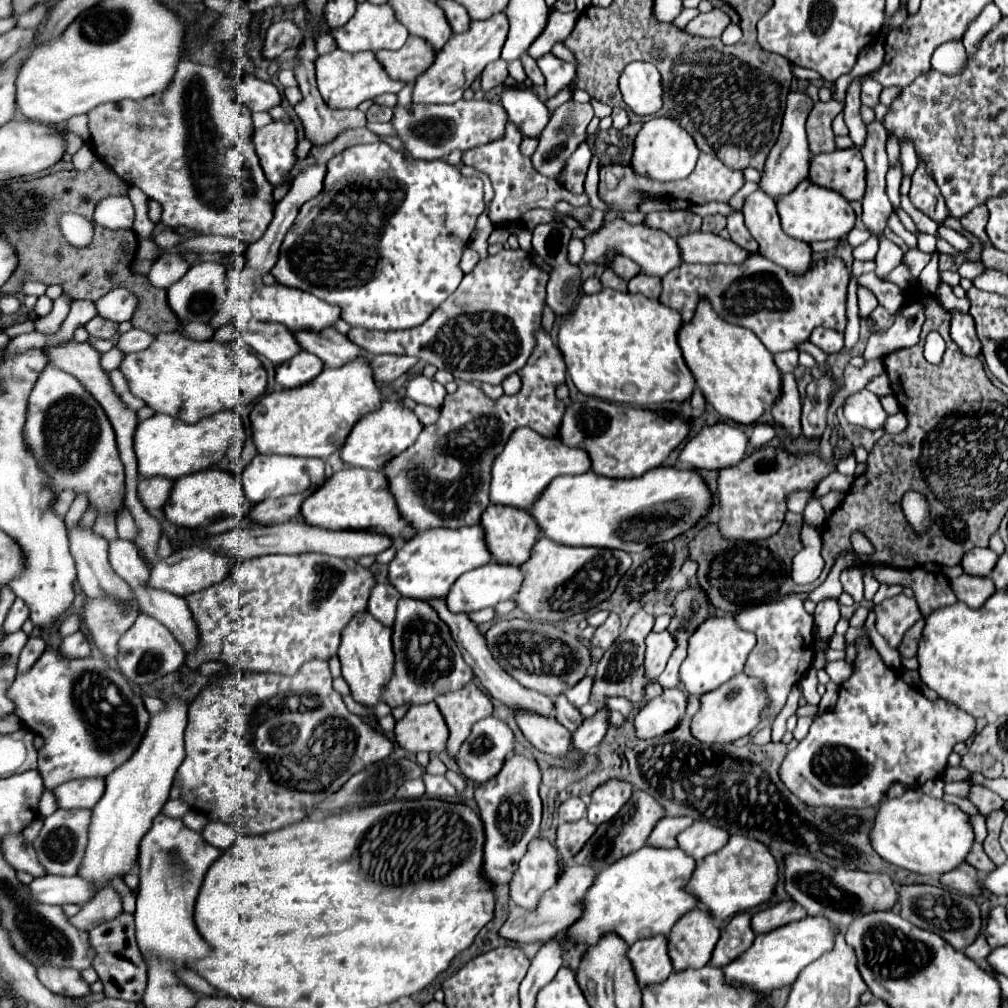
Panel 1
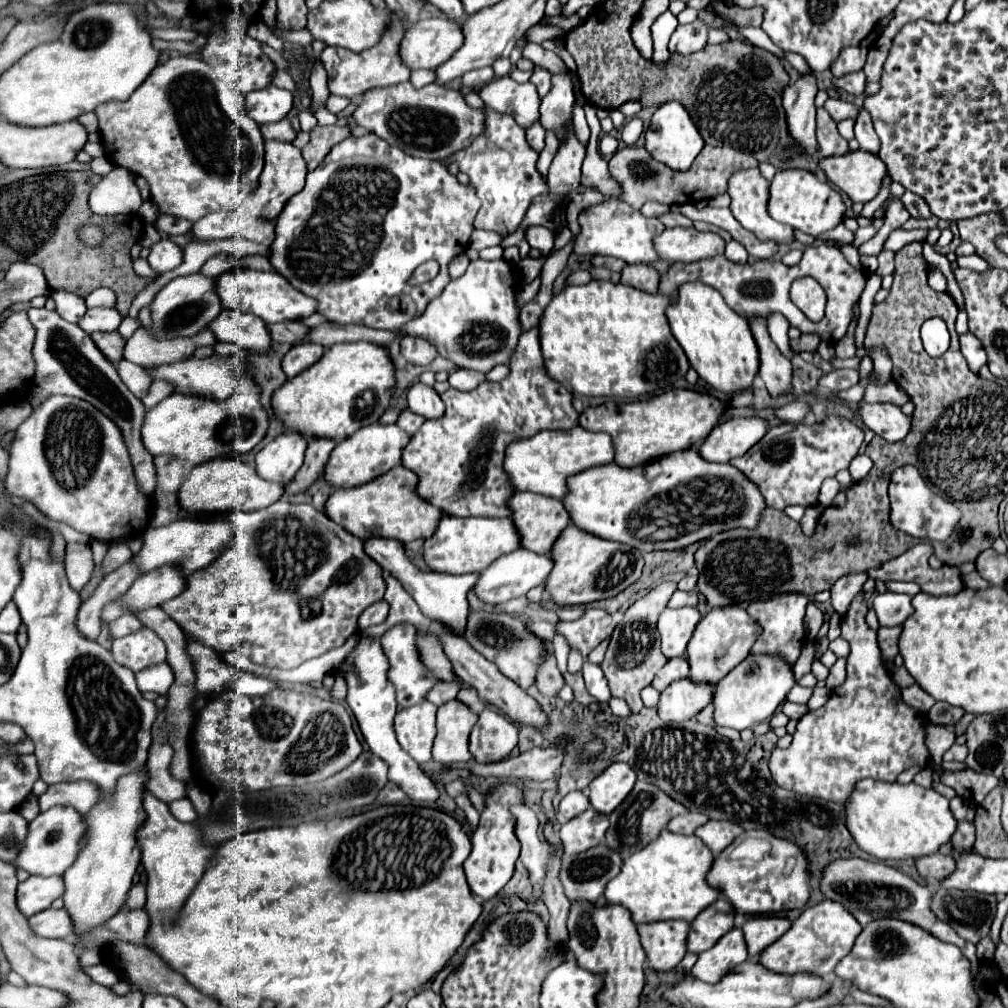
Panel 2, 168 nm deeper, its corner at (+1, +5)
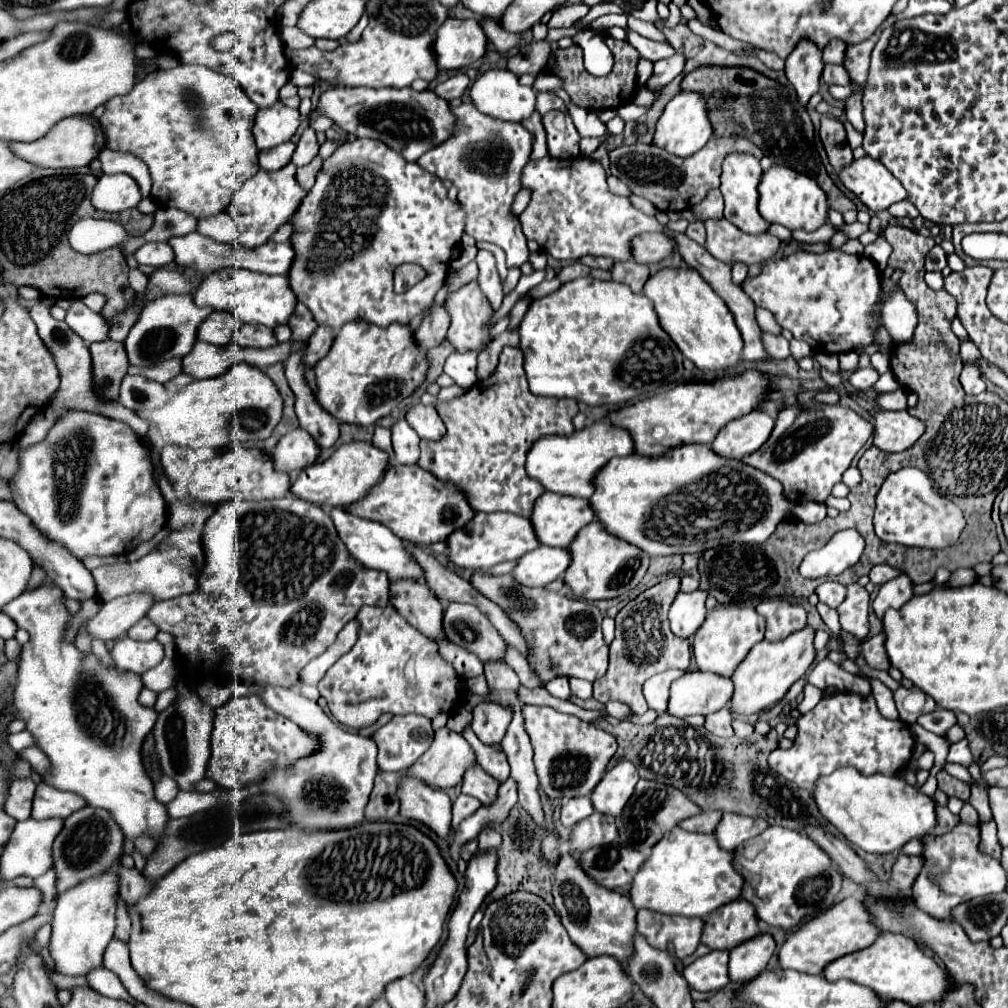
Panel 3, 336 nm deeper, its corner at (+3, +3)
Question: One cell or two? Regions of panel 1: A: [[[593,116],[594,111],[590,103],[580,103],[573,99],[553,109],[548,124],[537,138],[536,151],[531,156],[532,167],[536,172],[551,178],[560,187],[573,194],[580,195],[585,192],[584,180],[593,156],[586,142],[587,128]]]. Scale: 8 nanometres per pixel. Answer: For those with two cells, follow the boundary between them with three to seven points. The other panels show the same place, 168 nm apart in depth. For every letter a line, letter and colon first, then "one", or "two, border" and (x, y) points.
A: two, border (585, 141), (566, 161), (562, 172), (564, 186)

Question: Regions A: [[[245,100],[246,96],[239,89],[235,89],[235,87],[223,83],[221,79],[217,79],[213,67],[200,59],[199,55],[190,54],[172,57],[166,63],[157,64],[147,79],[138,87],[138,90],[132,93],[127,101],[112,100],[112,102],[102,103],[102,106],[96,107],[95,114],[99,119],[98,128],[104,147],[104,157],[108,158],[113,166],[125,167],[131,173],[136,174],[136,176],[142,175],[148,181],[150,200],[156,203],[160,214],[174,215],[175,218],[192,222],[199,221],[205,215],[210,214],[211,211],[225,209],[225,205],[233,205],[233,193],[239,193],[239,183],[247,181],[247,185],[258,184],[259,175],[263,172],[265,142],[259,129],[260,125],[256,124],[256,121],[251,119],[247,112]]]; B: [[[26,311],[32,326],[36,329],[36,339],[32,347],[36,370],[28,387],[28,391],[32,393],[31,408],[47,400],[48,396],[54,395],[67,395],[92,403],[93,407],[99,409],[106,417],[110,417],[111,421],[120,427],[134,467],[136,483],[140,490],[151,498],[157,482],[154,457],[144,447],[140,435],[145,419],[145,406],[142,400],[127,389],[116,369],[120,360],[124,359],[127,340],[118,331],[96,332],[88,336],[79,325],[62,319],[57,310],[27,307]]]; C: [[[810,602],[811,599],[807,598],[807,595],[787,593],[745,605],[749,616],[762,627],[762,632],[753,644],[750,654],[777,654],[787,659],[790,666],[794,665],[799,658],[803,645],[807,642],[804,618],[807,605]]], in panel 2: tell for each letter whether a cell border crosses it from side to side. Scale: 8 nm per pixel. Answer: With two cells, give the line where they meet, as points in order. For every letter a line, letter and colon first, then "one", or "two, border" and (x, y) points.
A: one
B: two, border (90, 335), (96, 348), (110, 362), (116, 365)
C: one

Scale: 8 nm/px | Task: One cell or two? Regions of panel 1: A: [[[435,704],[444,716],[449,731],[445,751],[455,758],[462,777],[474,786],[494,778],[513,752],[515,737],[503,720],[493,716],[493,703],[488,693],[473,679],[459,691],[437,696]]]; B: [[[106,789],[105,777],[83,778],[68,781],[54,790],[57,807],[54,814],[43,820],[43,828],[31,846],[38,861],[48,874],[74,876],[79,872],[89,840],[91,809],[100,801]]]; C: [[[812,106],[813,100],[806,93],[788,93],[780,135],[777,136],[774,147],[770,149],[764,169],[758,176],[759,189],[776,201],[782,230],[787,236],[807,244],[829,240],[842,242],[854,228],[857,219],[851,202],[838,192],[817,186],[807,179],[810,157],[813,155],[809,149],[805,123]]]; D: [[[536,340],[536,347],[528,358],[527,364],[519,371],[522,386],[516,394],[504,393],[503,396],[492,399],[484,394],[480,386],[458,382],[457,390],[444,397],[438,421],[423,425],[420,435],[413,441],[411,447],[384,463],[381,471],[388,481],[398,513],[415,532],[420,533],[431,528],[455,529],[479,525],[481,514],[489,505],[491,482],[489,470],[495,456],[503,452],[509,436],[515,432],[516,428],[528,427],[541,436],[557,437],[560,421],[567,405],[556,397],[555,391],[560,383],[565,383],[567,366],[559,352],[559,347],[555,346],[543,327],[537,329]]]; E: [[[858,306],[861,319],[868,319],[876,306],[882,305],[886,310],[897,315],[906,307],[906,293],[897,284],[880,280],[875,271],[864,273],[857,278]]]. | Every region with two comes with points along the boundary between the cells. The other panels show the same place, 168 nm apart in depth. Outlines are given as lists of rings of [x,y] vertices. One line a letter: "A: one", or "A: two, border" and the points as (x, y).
A: two, border (492, 715), (483, 717), (470, 729), (468, 735), (459, 745), (454, 757)
B: two, border (59, 809), (73, 807), (90, 809)
C: two, border (806, 179), (802, 179), (786, 195), (782, 195), (776, 201)
D: one
E: two, border (859, 287), (865, 286), (879, 304)

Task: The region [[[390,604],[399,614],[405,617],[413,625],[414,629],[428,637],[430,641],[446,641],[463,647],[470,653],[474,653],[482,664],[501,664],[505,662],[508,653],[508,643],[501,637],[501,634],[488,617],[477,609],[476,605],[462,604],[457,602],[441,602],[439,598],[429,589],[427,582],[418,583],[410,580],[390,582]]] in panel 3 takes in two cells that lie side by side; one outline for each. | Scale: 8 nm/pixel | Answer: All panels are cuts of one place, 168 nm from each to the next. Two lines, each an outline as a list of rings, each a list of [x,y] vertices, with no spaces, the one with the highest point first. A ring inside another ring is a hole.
[[[410,580],[390,582],[390,604],[430,641],[446,641],[444,631],[445,603],[429,589],[427,582]]]
[[[445,603],[444,631],[449,642],[474,653],[482,664],[501,664],[508,643],[476,605]]]

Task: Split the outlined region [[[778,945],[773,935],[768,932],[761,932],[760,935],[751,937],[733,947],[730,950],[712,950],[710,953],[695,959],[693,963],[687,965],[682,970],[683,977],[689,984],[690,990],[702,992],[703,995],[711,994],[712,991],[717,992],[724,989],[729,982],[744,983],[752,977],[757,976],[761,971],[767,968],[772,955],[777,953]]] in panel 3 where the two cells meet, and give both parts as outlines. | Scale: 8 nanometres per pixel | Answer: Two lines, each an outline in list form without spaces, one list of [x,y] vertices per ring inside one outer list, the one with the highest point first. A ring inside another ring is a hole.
[[[761,932],[730,949],[728,964],[731,982],[744,983],[767,968],[772,955],[777,953],[778,945],[773,935]]]
[[[712,950],[695,959],[682,970],[690,990],[711,994],[724,989],[731,982],[728,972],[730,950]]]

